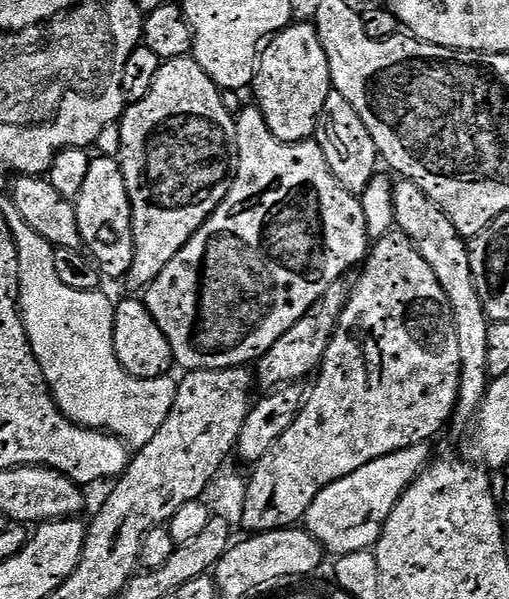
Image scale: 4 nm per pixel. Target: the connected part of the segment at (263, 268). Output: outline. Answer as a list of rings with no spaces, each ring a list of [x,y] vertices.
[[[256,106],[242,107],[241,113],[235,119],[237,122],[237,173],[227,198],[223,198],[223,202],[211,213],[207,222],[203,222],[203,226],[189,239],[187,246],[183,246],[183,250],[179,250],[179,254],[175,254],[175,258],[167,262],[163,274],[159,274],[159,278],[155,278],[155,282],[143,292],[143,299],[149,308],[149,313],[155,318],[159,330],[163,330],[167,342],[171,342],[174,361],[178,365],[182,364],[182,369],[185,370],[240,368],[260,360],[264,352],[271,350],[271,346],[275,346],[275,342],[279,342],[279,338],[283,338],[283,334],[287,334],[287,330],[291,330],[291,326],[299,322],[299,318],[308,314],[313,303],[327,290],[327,286],[342,279],[348,268],[355,267],[356,269],[364,261],[371,247],[371,237],[367,230],[367,222],[363,218],[363,206],[360,199],[352,196],[347,190],[343,190],[343,186],[339,186],[335,174],[331,174],[331,166],[327,166],[327,158],[323,158],[323,150],[317,145],[316,139],[310,138],[301,140],[297,144],[288,144],[275,138],[260,108]]]

